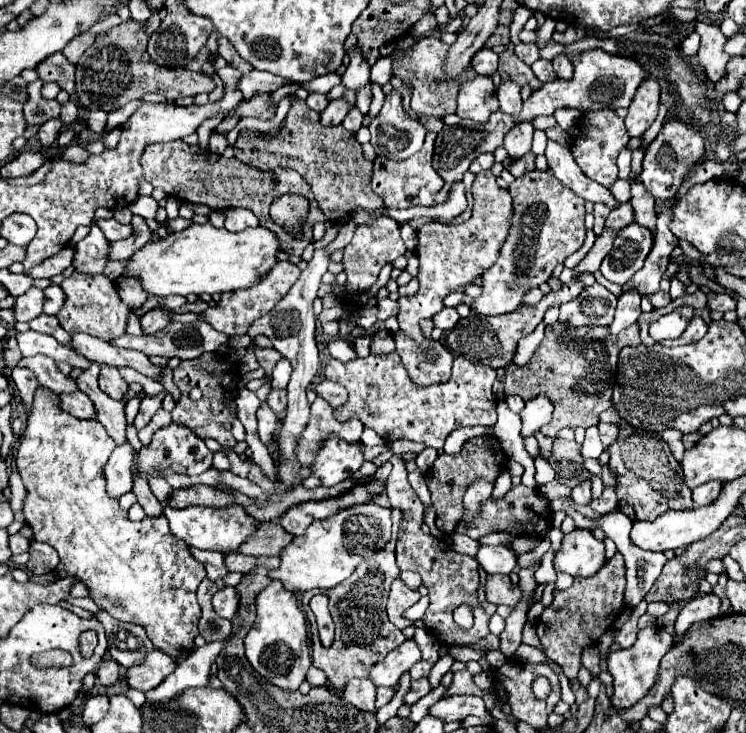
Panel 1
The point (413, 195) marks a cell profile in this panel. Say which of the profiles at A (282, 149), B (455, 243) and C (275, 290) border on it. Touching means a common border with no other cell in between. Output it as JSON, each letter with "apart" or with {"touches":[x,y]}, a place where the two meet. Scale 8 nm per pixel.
{"A":{"touches":[373,190]},"B":"apart","C":"apart"}

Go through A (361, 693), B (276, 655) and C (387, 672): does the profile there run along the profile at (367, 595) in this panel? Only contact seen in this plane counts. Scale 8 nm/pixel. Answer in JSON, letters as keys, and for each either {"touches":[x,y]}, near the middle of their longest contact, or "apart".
{"A":{"touches":[350,679]},"B":{"touches":[303,611]},"C":{"touches":[384,658]}}

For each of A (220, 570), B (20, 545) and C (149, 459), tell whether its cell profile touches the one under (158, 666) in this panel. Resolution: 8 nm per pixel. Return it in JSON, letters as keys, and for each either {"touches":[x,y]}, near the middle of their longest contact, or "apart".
{"A":"apart","B":"apart","C":"apart"}

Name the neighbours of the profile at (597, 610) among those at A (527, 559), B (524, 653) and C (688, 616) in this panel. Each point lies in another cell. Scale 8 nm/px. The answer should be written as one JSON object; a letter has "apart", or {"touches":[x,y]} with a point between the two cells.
{"A":"apart","B":{"touches":[546,655]},"C":"apart"}

